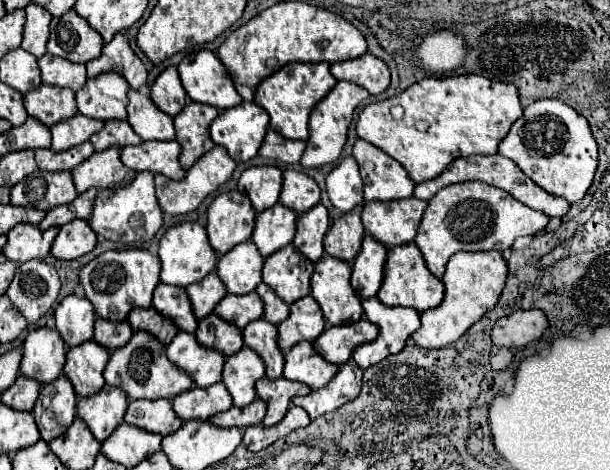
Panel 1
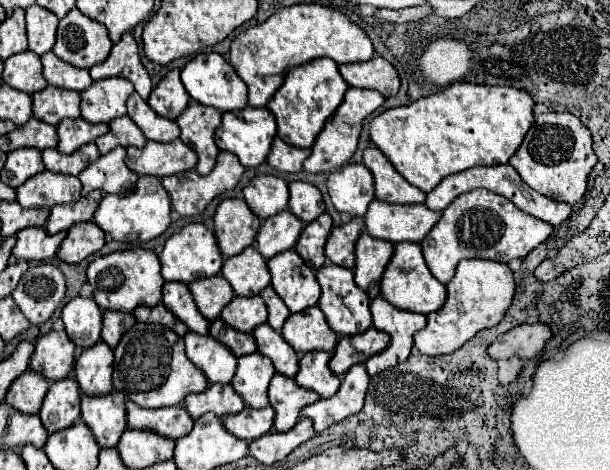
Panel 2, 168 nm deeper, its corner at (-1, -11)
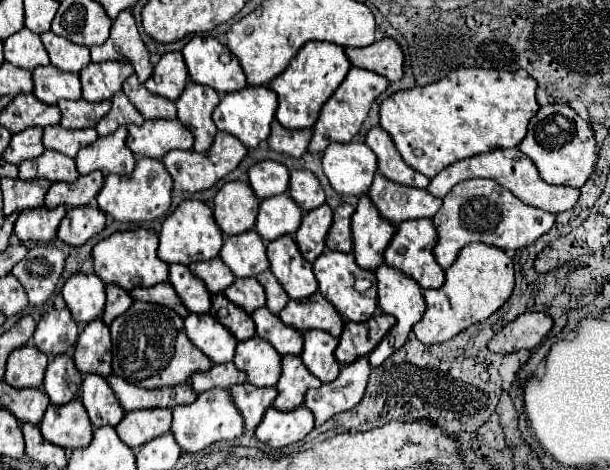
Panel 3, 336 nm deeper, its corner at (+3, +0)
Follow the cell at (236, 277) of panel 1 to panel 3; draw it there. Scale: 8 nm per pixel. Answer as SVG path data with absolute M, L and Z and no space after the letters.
M253 229L241 235L225 237L219 257L235 277L255 277L269 269L265 243Z

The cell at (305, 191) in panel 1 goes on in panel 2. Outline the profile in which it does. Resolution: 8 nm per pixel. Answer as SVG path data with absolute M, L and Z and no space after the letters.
M291 182L289 184L289 210L309 224L317 216L325 212L325 204L321 192L309 182Z

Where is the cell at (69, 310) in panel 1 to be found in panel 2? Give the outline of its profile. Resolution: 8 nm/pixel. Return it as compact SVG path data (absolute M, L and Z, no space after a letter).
M73 298L63 308L63 322L69 340L79 348L91 348L101 340L101 310L93 298Z

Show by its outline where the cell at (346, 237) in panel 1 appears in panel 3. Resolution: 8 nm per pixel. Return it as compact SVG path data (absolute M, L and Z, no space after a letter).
M341 203L333 211L333 225L327 233L327 247L331 251L343 251L351 253L353 251L353 237L351 237L351 215L355 207Z

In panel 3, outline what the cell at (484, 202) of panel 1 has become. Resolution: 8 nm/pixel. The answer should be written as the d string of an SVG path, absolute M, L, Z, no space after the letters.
M467 179L455 185L445 195L441 209L433 217L433 223L439 235L439 241L435 245L435 259L443 269L447 269L457 259L459 251L475 241L495 245L505 251L527 247L553 227L555 215L525 205L511 191L507 191L493 179Z

